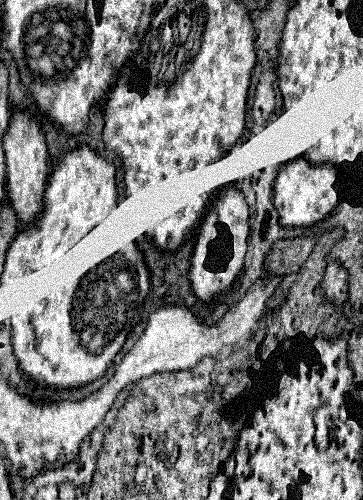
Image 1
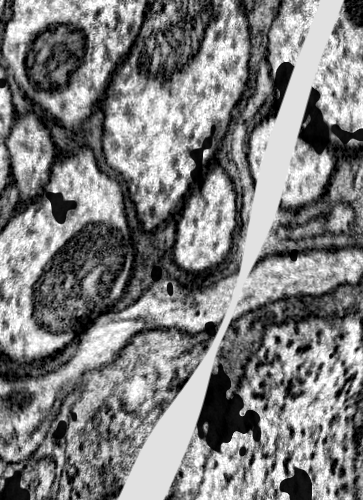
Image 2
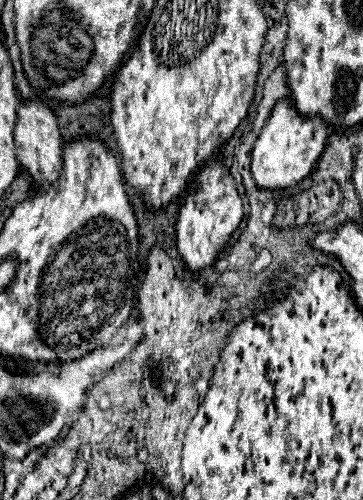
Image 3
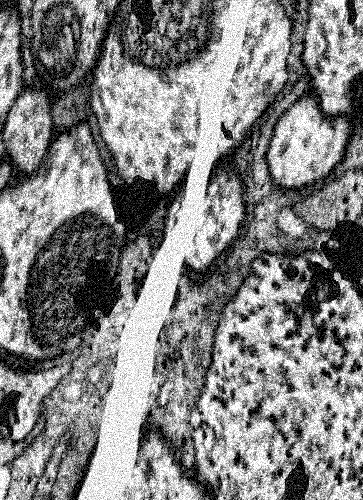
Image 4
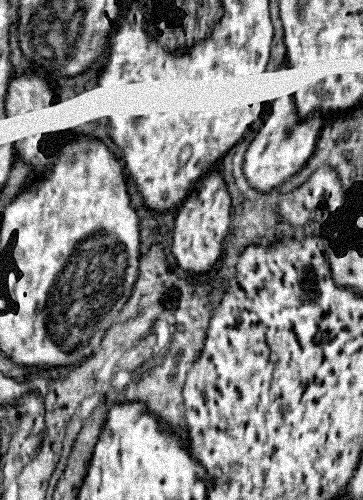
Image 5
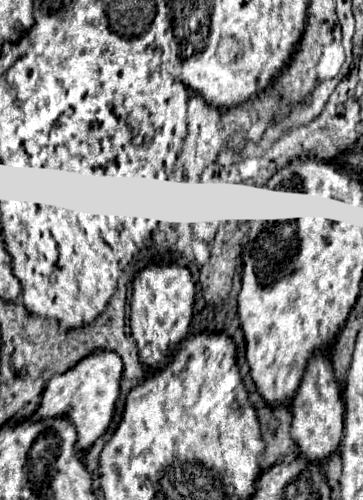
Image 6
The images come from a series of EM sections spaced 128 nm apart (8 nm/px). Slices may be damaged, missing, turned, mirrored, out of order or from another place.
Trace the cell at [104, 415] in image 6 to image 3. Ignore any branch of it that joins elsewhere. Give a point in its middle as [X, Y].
[292, 143]

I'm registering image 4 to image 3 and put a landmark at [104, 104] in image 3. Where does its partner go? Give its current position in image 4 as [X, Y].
[88, 105]

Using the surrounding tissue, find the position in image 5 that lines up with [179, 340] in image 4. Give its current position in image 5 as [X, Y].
[176, 340]

